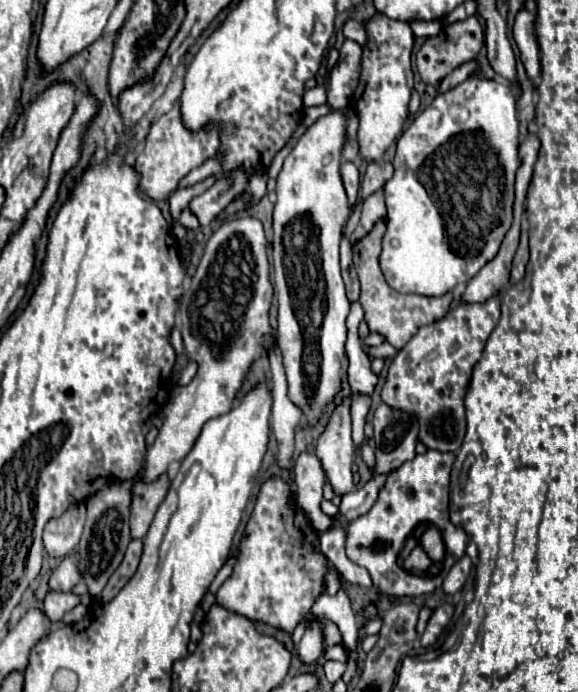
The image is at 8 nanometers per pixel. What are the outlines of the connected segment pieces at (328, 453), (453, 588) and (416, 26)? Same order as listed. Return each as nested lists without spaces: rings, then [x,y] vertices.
[[[351,400],[335,408],[325,432],[321,434],[315,454],[319,456],[329,484],[337,496],[345,496],[355,488],[351,464],[355,460],[351,440]]]
[[[463,556],[461,560],[455,562],[455,566],[451,568],[451,572],[447,574],[445,582],[443,582],[443,590],[447,594],[455,594],[461,590],[461,586],[465,584],[467,576],[469,576],[469,570],[471,570],[471,558],[469,556]]]
[[[411,20],[409,26],[411,26],[411,30],[413,30],[415,36],[427,38],[427,36],[435,36],[439,32],[441,24],[437,20]]]

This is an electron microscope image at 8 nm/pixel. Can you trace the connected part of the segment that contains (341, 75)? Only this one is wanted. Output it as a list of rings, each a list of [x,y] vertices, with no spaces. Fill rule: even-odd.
[[[345,40],[339,50],[339,60],[331,70],[329,86],[327,86],[327,104],[333,110],[343,110],[349,106],[351,96],[359,82],[359,64],[361,64],[363,46]]]

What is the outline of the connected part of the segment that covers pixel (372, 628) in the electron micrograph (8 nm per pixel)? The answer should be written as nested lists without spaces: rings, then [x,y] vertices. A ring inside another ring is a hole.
[[[380,619],[368,621],[358,630],[359,642],[361,643],[362,640],[368,635],[378,634],[381,627],[382,627],[382,621]]]

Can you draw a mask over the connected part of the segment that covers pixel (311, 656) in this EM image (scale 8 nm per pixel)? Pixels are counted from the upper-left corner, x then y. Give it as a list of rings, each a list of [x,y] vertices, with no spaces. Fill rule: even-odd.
[[[311,620],[311,624],[307,626],[301,642],[297,644],[297,652],[299,652],[299,658],[303,662],[315,662],[315,660],[319,660],[323,656],[325,638],[323,638],[319,620]]]

